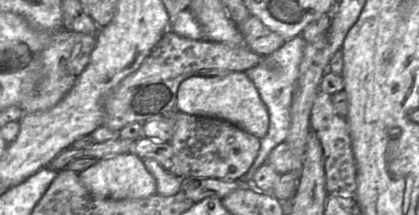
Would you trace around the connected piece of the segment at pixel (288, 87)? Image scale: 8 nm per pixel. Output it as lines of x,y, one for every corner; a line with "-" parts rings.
301,35
287,39
279,49
269,56
264,57
259,65
249,68
246,71
247,76
256,86
261,99
268,109
269,129
267,134
261,139
261,146
256,160
248,172
239,179
240,182
252,183
254,174
266,163
271,151
284,142
288,136
291,125
292,98
296,88
299,66
303,58
306,43
307,42

